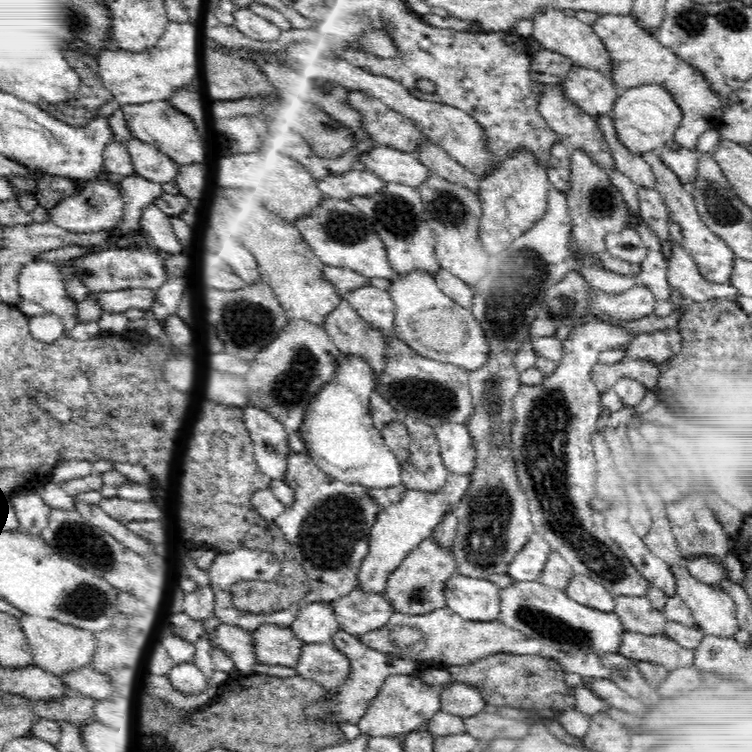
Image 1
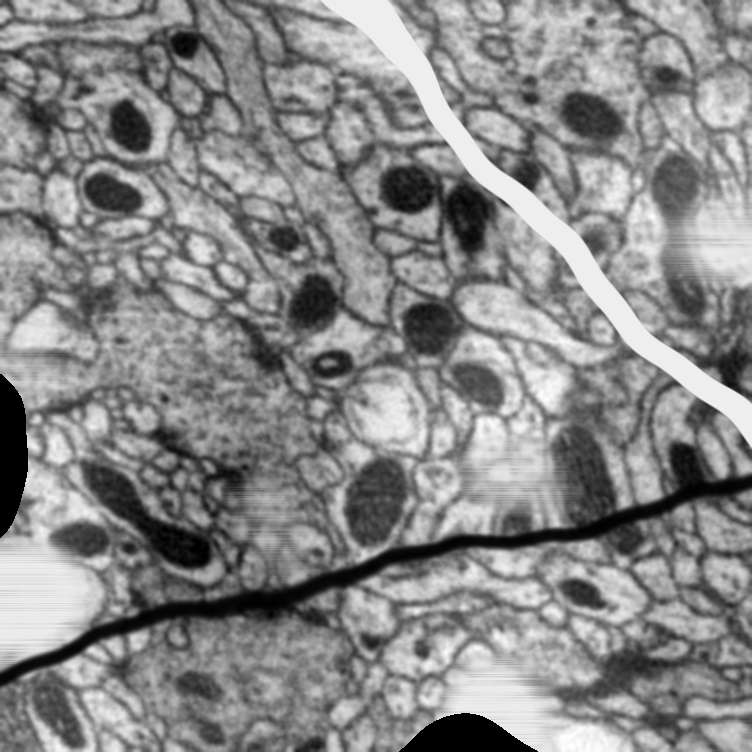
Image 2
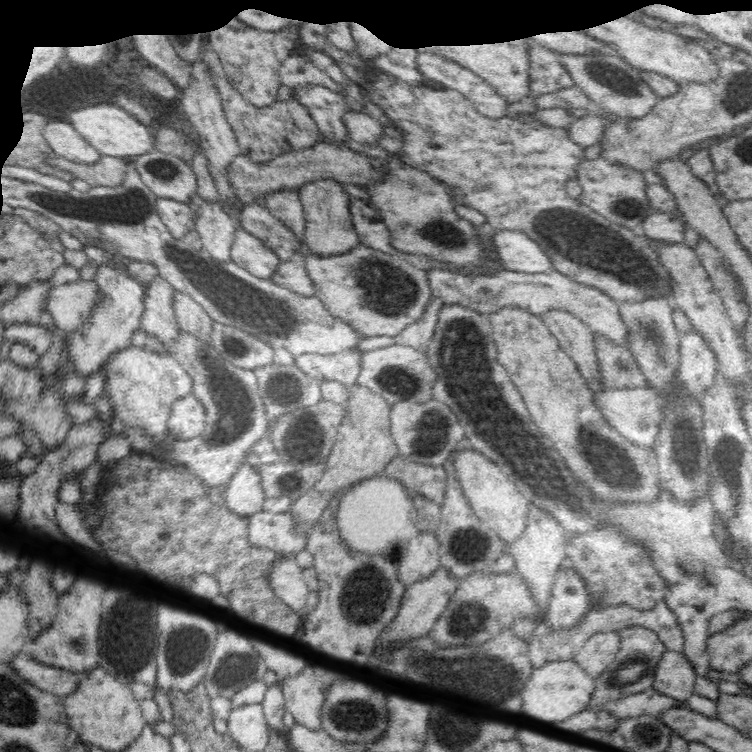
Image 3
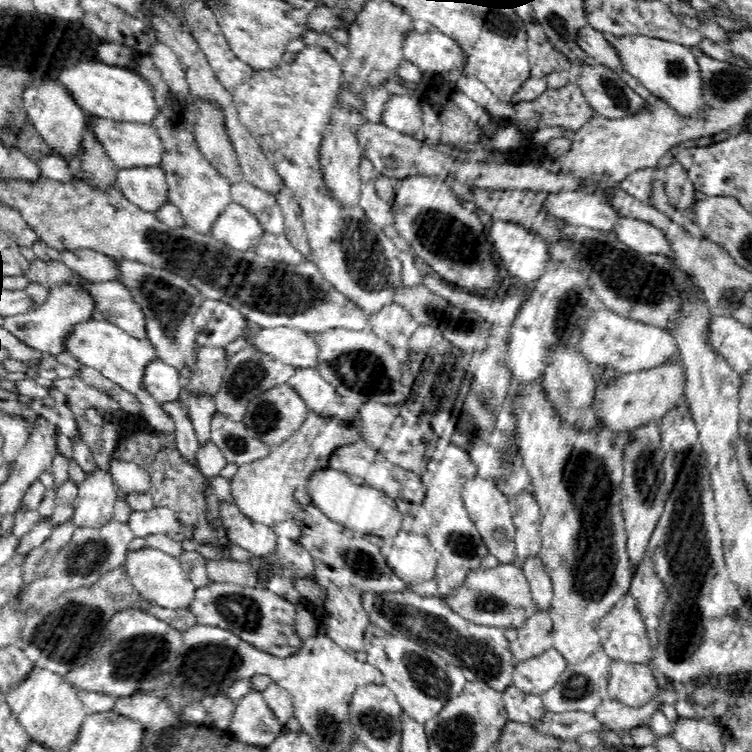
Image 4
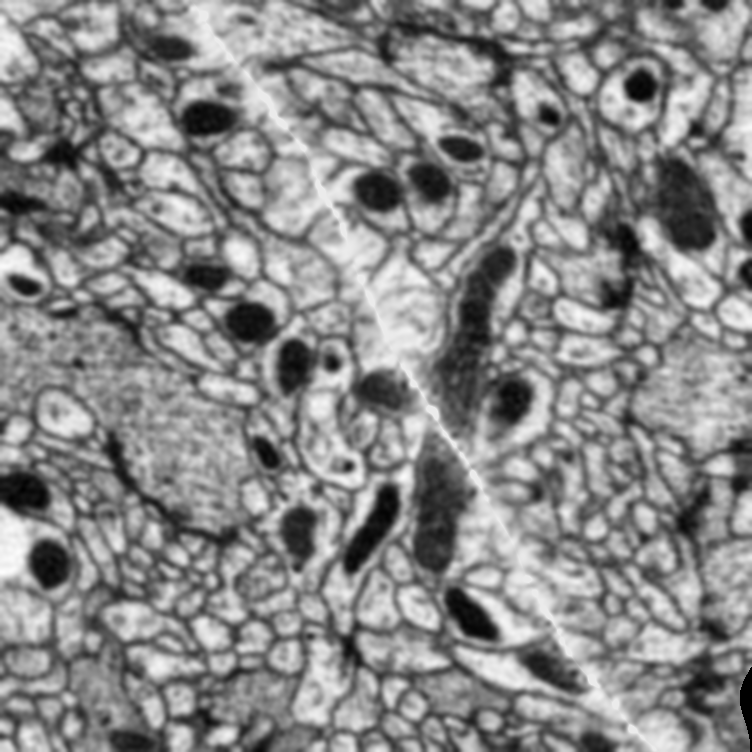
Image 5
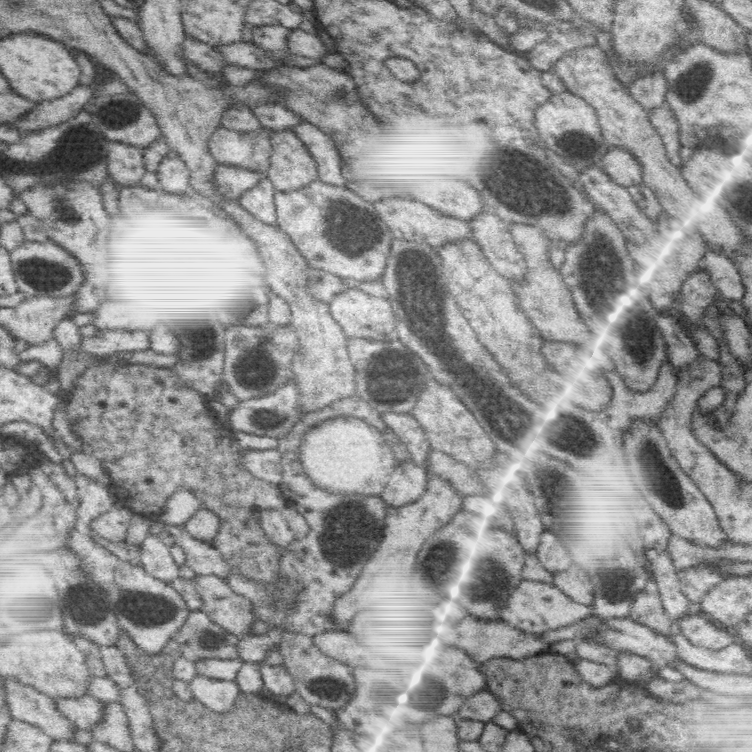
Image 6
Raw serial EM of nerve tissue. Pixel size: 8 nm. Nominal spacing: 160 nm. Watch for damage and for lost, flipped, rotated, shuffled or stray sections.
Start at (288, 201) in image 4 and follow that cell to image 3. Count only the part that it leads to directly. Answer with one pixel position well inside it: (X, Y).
(288, 206)

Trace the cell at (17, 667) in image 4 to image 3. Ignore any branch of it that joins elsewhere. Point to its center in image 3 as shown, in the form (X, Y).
(48, 678)

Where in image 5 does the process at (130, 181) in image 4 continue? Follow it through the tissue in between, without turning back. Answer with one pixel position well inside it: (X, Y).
(118, 152)

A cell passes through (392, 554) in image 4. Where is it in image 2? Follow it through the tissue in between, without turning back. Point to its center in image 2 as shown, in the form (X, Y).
(444, 435)

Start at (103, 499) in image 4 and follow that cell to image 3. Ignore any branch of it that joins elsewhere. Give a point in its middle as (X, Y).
(75, 640)

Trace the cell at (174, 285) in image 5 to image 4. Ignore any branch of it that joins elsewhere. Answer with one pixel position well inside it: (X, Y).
(120, 358)

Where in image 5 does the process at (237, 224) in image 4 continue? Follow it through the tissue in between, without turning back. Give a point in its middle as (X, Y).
(247, 150)

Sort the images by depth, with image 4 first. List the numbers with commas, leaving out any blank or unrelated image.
4, 3, 6, 2, 1, 5

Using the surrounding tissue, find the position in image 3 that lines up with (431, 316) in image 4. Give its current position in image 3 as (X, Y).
(457, 317)

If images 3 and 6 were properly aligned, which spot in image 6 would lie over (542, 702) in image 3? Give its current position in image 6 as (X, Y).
(534, 613)

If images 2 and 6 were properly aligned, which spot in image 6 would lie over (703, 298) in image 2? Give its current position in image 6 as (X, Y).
(645, 323)

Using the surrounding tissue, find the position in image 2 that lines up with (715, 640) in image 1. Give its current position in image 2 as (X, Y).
(724, 612)

